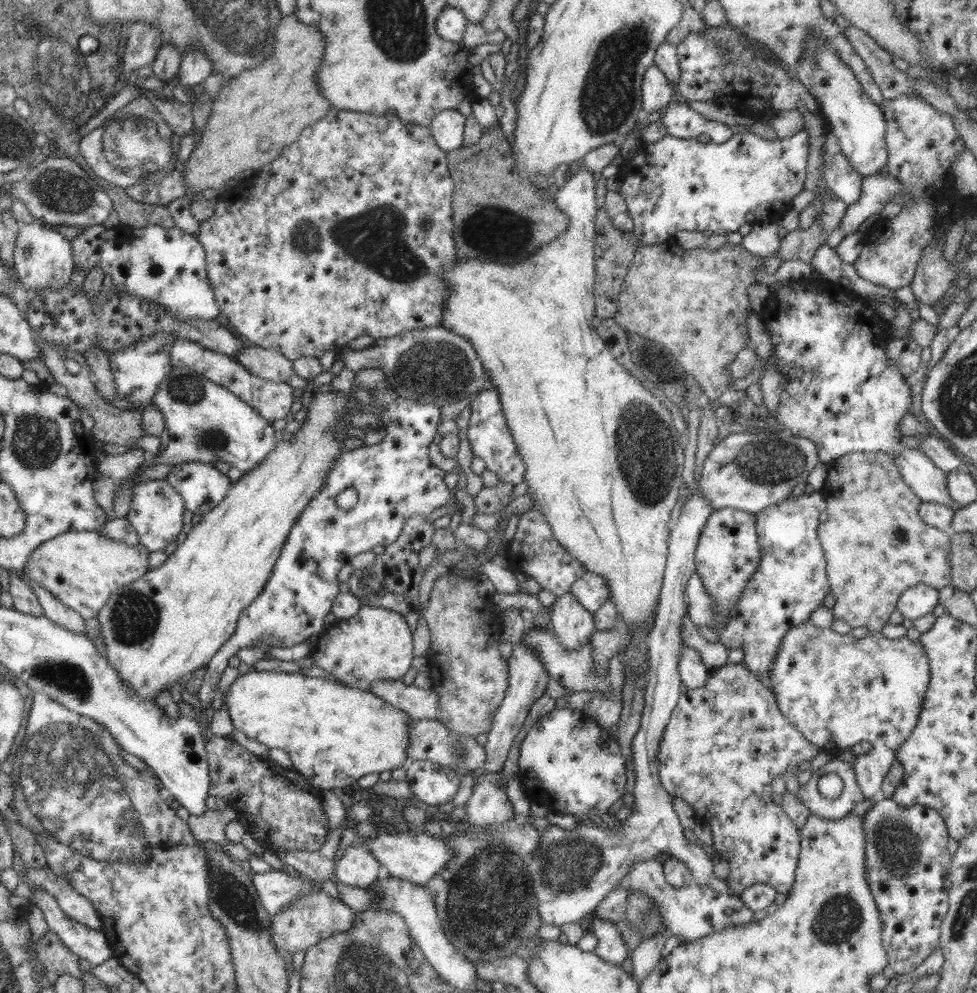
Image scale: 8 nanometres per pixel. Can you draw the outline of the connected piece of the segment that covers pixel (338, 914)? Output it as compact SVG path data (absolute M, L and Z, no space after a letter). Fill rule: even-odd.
M312 891L298 897L287 909L271 915L271 939L283 954L305 951L334 933L348 930L355 921L355 914L339 897L334 898L324 891Z

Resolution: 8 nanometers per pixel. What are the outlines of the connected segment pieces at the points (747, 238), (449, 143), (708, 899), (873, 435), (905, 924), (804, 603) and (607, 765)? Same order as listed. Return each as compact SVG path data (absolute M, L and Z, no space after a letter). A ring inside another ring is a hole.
M778 222L765 225L753 225L750 233L743 236L741 245L748 250L748 252L763 259L766 256L775 254L781 245L778 228Z
M441 110L429 124L436 145L446 152L463 147L463 130L466 119L458 110Z
M656 859L637 860L629 870L630 887L646 893L658 905L663 916L663 924L671 935L678 936L682 943L698 941L699 938L718 932L726 927L748 924L753 919L753 912L744 905L740 896L718 894L708 885L689 884L674 888L668 884L663 873L663 864Z
M816 277L804 281L782 280L782 283L762 314L770 334L772 352L777 358L774 365L782 374L782 382L788 380L776 409L779 424L792 435L811 440L816 445L819 460L825 464L851 452L885 452L894 459L903 481L920 501L942 504L958 511L960 507L948 494L947 473L917 448L904 447L900 443L902 435L898 431L898 422L909 413L912 397L906 376L895 364L889 364L885 351L890 336L884 327L891 323L882 320L866 299L858 299L843 285Z
M882 799L876 801L863 815L863 829L864 836L866 839L865 846L865 875L870 887L871 893L873 894L876 906L880 913L880 920L882 921L881 939L883 942L884 952L887 954L888 964L890 968L899 977L904 974L911 974L912 971L920 966L929 954L932 954L936 948L939 947L940 938L940 925L943 921L944 916L949 909L949 892L951 889L950 867L951 867L951 856L948 851L948 838L949 832L939 811L934 810L924 805L912 805L902 806L892 799Z
M815 492L798 498L790 496L755 514L760 566L733 606L728 622L716 630L719 644L728 649L744 649L743 664L754 672L769 673L788 630L804 624L829 593L826 558L817 532L820 514L825 511L824 496Z
M555 708L545 716L541 716L531 727L520 744L518 767L522 786L530 801L536 801L540 806L545 804L551 810L558 810L566 814L581 816L579 822L594 823L603 829L619 827L620 820L614 814L608 816L608 808L622 797L626 786L627 768L625 758L619 749L619 744L610 737L604 727L598 728L592 718L584 711L572 708Z

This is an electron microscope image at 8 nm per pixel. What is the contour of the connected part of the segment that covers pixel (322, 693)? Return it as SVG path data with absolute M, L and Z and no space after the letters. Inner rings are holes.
M252 669L236 677L223 702L228 705L228 714L235 729L269 748L288 752L294 772L308 777L318 790L350 786L368 774L405 768L410 761L407 746L414 718L369 690L350 688L332 679L303 676L301 672L259 672Z

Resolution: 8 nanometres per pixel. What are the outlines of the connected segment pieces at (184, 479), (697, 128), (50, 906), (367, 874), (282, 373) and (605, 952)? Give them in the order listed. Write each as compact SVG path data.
M181 462L174 464L166 479L182 496L186 510L208 513L226 498L230 478L216 469L214 463Z
M670 101L659 119L668 130L668 135L681 139L697 139L706 135L714 144L723 144L733 135L728 125L704 118L687 103Z
M30 886L30 888L34 892L32 901L44 913L44 920L48 923L49 930L53 930L58 935L58 938L62 940L64 946L67 946L76 956L84 959L91 967L98 966L114 956L110 943L101 929L90 928L66 916L56 899L51 894L47 894L43 888L37 888L37 886Z
M358 842L350 845L335 865L335 877L342 884L353 887L371 886L383 873L381 864L368 847Z
M251 344L242 347L234 357L250 374L270 382L286 383L295 374L292 370L293 361L276 350Z
M593 916L591 933L598 939L596 948L593 950L594 954L597 954L606 962L627 966L630 950L624 942L619 928L613 922Z

